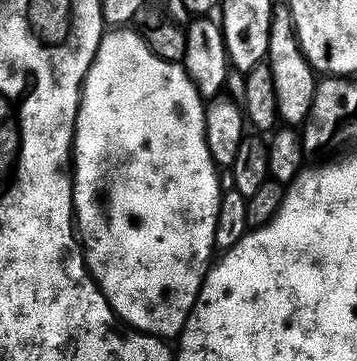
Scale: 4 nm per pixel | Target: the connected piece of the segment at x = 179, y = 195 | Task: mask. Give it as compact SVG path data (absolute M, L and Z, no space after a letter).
M106 30L97 38L96 49L77 88L77 107L73 111L73 127L69 130L69 214L74 217L78 207L81 207L81 220L75 223L75 235L78 240L89 239L89 243L79 243L85 273L110 315L122 328L129 328L129 283L191 283L193 287L202 287L212 270L217 253L223 188L219 179L220 170L211 157L206 141L206 106L201 92L187 81L178 64L166 63L154 56L146 44L140 38L137 40L131 32Z

